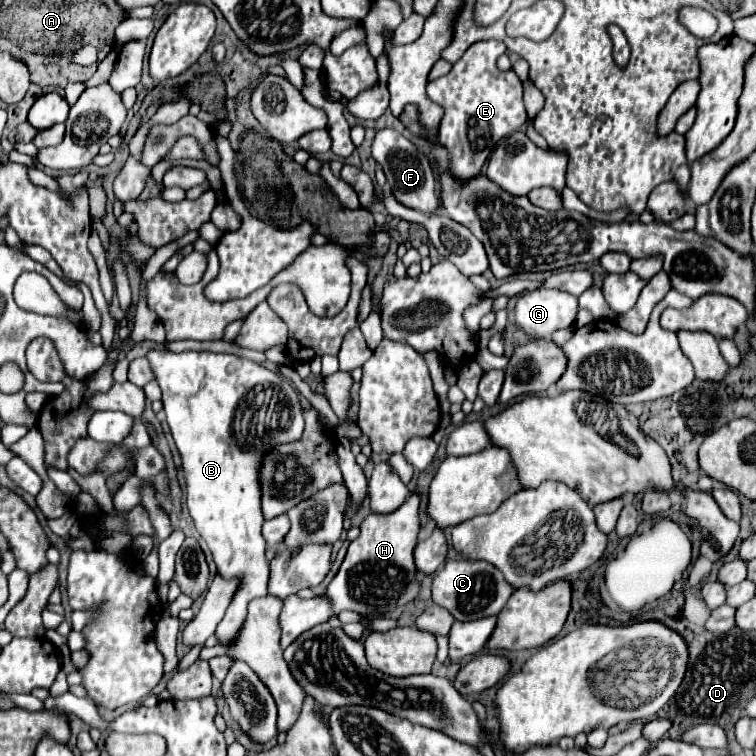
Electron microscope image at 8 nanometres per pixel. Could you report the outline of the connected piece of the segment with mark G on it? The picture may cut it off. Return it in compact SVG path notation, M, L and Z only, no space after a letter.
M537 289L523 293L517 301L517 325L531 339L547 339L553 331L575 323L577 297L561 289Z

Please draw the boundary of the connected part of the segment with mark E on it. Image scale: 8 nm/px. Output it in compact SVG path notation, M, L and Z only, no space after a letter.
M477 41L445 77L429 81L426 86L428 97L445 109L437 131L437 141L449 149L449 171L453 171L457 179L477 177L497 141L513 135L527 121L521 79L513 69L499 71L497 67L497 57L505 51L507 47L501 41Z

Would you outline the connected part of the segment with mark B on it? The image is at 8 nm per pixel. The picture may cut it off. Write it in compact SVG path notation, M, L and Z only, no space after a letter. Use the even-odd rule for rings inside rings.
M163 349L163 351L149 351L147 361L151 363L157 383L163 391L163 407L167 413L173 441L181 455L181 467L183 467L185 485L187 485L187 507L195 521L195 527L199 535L205 539L209 551L213 553L213 559L221 575L241 579L241 591L237 591L237 595L233 597L229 611L225 613L223 621L217 625L217 631L215 631L219 637L219 643L229 643L229 639L237 635L237 631L241 629L241 623L245 621L245 607L249 599L267 595L269 561L265 559L267 547L261 535L261 527L265 523L265 517L261 511L261 463L263 463L263 453L269 453L277 445L293 443L301 439L303 429L305 429L301 395L295 389L291 389L289 383L281 383L281 377L269 371L265 365L259 365L249 359L241 359L237 355L207 353L207 351L171 353ZM259 385L277 385L285 393L285 397L291 403L289 427L285 429L279 427L277 431L257 429L257 421L253 421L253 409L249 407L249 403L245 407L243 401Z

